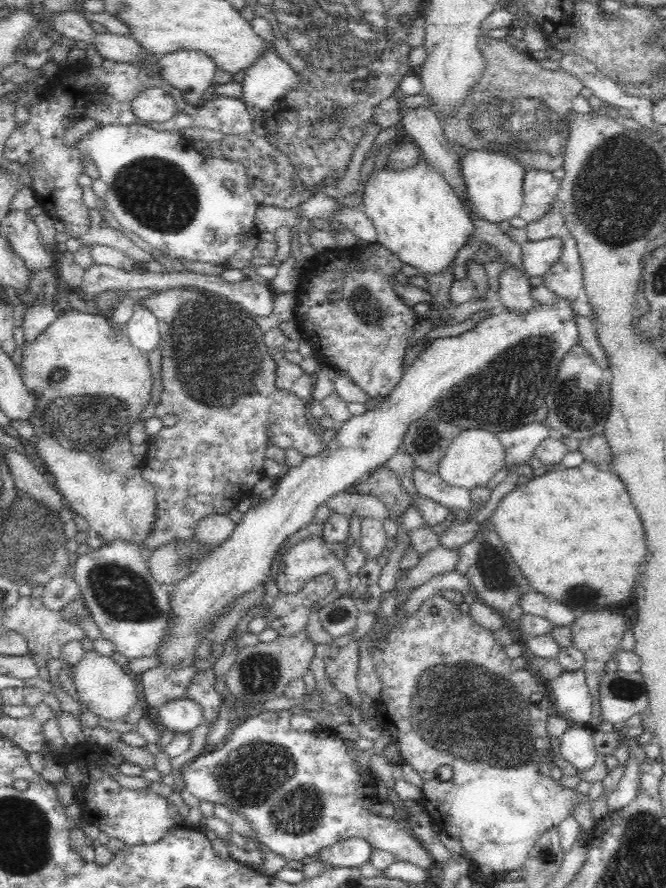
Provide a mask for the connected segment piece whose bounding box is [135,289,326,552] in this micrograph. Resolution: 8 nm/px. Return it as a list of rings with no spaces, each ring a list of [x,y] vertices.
[[[175,289],[166,290],[158,294],[152,294],[146,300],[139,300],[135,305],[146,305],[159,322],[159,334],[161,338],[159,340],[159,349],[162,355],[161,359],[161,380],[163,382],[163,391],[158,399],[157,406],[155,408],[155,416],[158,419],[162,419],[165,414],[174,414],[178,417],[178,423],[171,428],[163,427],[156,436],[154,436],[150,443],[147,444],[147,453],[139,464],[142,478],[147,482],[149,486],[152,486],[155,490],[156,497],[156,522],[152,526],[152,532],[148,534],[148,538],[142,542],[142,548],[149,549],[150,552],[168,542],[174,542],[174,540],[188,540],[192,538],[196,525],[207,515],[210,514],[226,514],[230,512],[234,506],[237,506],[237,502],[244,498],[250,497],[251,490],[254,485],[264,476],[262,464],[265,460],[266,444],[271,442],[280,448],[295,448],[303,453],[305,457],[316,456],[325,449],[324,444],[321,441],[321,435],[309,427],[310,418],[308,416],[308,401],[303,398],[298,398],[290,390],[276,389],[276,363],[265,343],[265,334],[256,323],[254,318],[246,316],[246,314],[238,314],[236,310],[230,310],[230,308],[224,308],[220,310],[222,306],[222,300],[214,298],[214,295],[200,294],[199,291],[192,291],[190,289]]]

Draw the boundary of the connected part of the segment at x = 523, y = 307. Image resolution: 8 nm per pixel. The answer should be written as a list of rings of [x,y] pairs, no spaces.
[[[508,261],[504,262],[504,270],[500,272],[500,290],[497,293],[500,302],[508,311],[527,311],[534,300],[531,297],[531,286],[527,274],[517,270]]]

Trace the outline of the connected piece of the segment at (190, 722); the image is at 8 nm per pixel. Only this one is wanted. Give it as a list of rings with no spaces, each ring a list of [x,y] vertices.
[[[184,697],[164,702],[154,716],[162,724],[174,732],[192,731],[196,726],[204,723],[202,709],[194,700]]]

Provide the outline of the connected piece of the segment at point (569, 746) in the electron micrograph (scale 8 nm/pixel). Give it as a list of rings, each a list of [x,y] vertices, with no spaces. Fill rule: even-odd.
[[[570,721],[568,730],[559,737],[562,758],[569,762],[578,772],[588,771],[599,756],[593,739],[593,730]]]

